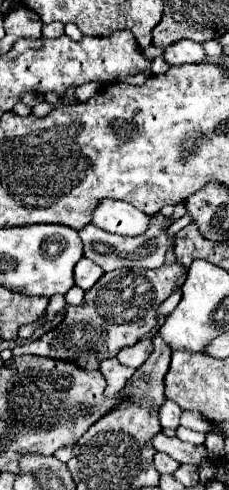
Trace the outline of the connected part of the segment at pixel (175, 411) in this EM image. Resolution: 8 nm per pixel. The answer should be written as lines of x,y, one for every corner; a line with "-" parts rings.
166,398
164,404
162,404
162,408
160,408
160,424
162,424
162,428
176,430
178,428
178,422
180,422
180,416
182,416
180,406

